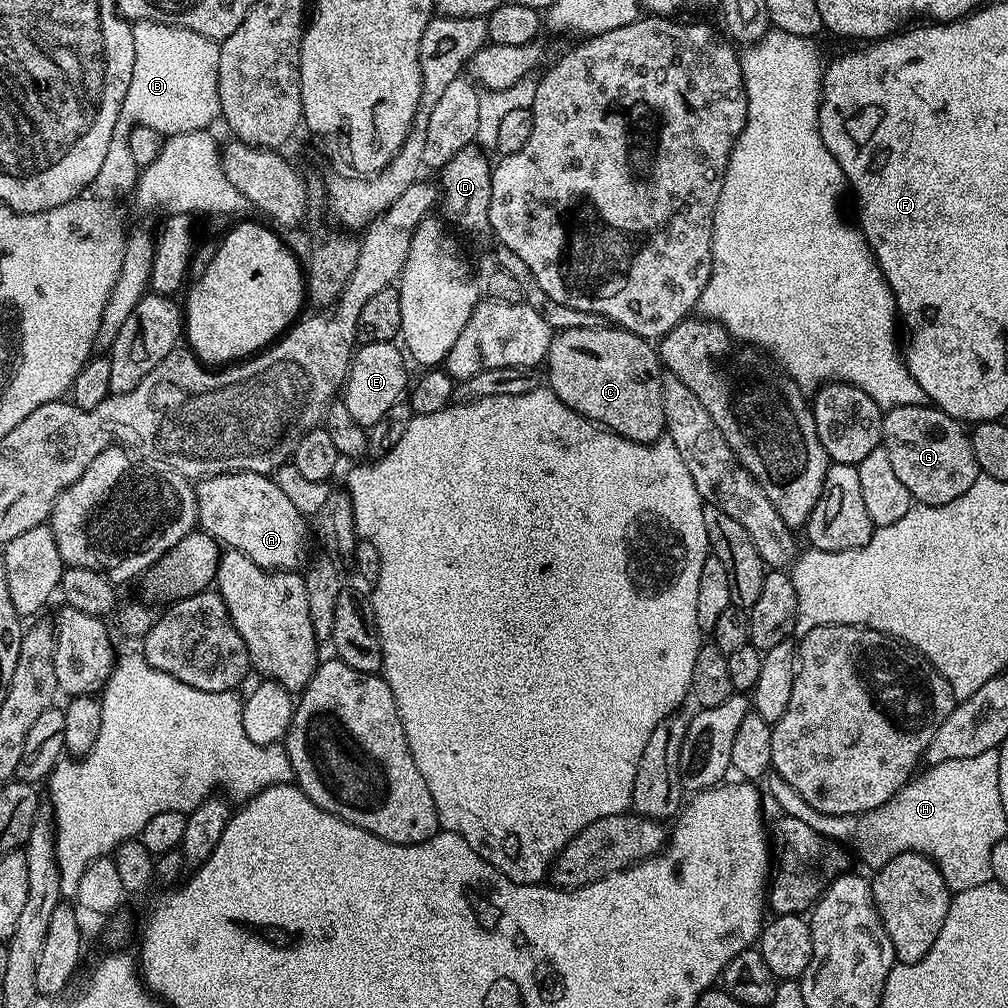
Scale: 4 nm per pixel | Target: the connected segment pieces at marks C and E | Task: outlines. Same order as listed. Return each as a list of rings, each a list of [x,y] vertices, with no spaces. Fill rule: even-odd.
[[[625,328],[557,331],[548,347],[546,384],[570,410],[630,442],[652,444],[665,435],[662,361],[649,341]]]
[[[393,341],[363,344],[353,353],[342,399],[354,422],[367,430],[403,399],[410,384],[404,360],[401,347]]]

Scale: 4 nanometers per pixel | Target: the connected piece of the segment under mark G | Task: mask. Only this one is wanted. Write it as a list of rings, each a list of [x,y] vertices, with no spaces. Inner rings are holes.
[[[927,403],[918,406],[898,406],[884,412],[884,438],[882,446],[890,454],[894,474],[898,474],[902,486],[910,490],[918,504],[945,504],[954,502],[981,475],[976,465],[972,437],[965,425],[940,408]]]

